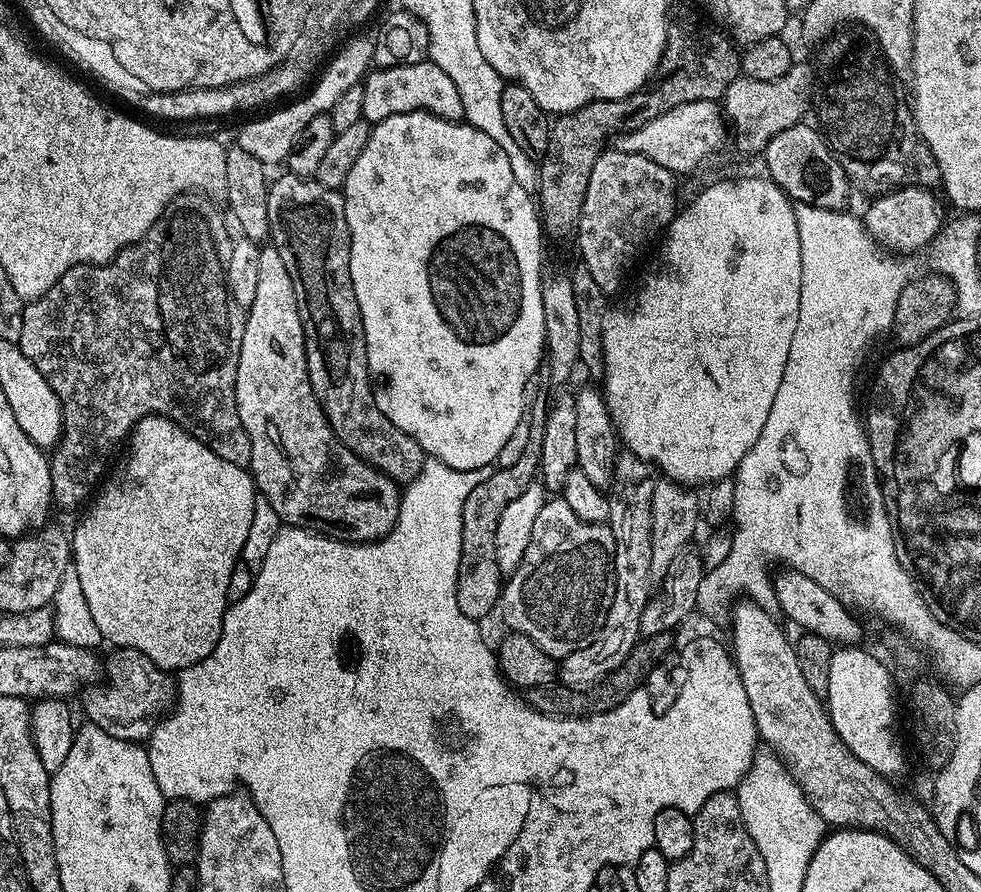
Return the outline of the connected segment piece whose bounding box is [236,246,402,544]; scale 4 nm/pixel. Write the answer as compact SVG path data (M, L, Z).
M261 247L258 257L258 283L254 302L246 310L242 346L238 354L236 405L238 418L242 418L242 426L250 438L250 471L259 495L268 499L285 525L307 528L309 532L319 532L321 536L330 536L333 540L346 540L349 544L369 544L371 540L380 540L396 524L400 513L401 489L397 481L379 472L361 456L355 456L329 426L310 386L304 331L300 325L298 302L294 298L294 282L290 282L290 273L276 248Z

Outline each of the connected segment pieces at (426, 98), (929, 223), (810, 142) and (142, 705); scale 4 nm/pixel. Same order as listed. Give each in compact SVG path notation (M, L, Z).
M431 59L418 62L414 66L394 66L393 68L376 68L369 71L362 81L362 117L369 125L382 122L394 114L407 112L428 112L443 120L464 120L462 98L454 81Z
M918 184L894 188L891 192L877 195L873 199L876 201L862 212L864 228L881 248L893 254L916 254L942 232L940 219L944 216L945 201L939 195L936 197L930 189Z
M801 122L783 128L767 139L763 152L769 179L775 181L790 200L836 211L843 211L848 206L849 173L842 167L839 157L829 147L827 139L817 127L815 129L808 122Z
M121 648L113 653L102 668L106 680L108 676L108 685L105 688L92 686L87 689L87 723L106 730L106 734L114 738L147 741L148 735L155 730L174 703L173 677L138 650Z

